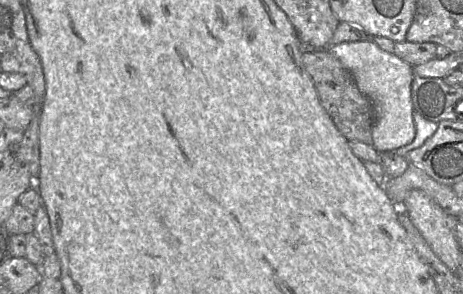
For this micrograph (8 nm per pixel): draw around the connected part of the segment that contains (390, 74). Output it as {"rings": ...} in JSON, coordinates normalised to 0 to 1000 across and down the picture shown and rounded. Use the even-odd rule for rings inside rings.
{"rings":[[[801,133],[741,143],[704,163],[760,252],[775,306],[803,347],[806,497],[819,517],[847,514],[886,490],[898,459],[892,405],[892,228],[851,180],[821,167]]]}

